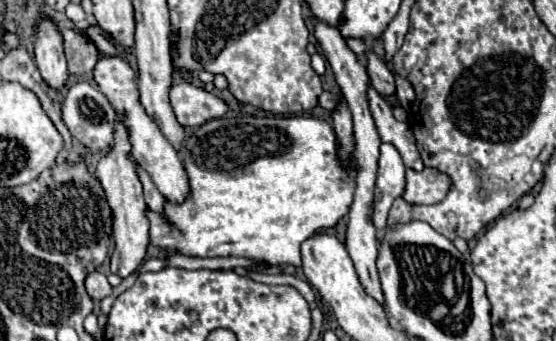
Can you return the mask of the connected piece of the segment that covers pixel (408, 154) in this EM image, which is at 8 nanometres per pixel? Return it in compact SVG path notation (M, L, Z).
M368 83L366 97L368 97L370 113L374 117L380 139L386 141L386 143L392 143L400 151L400 155L404 159L404 165L408 169L422 171L424 163L420 159L420 153L416 151L416 141L414 141L414 135L412 135L410 127L406 123L400 123L400 121L394 119L388 103L376 93L376 89L370 83Z

